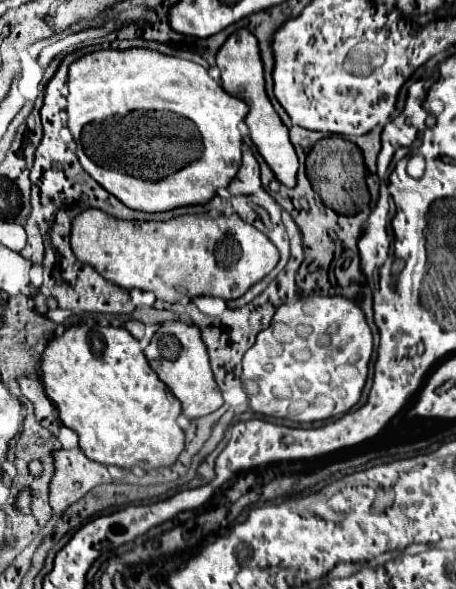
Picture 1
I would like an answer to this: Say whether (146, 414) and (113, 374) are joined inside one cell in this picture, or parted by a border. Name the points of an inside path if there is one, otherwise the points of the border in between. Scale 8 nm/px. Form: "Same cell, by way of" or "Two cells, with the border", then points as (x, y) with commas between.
Same cell, by way of (124, 398)

